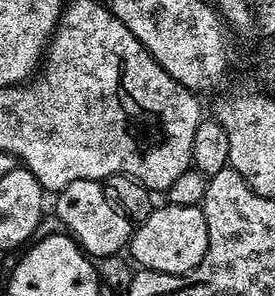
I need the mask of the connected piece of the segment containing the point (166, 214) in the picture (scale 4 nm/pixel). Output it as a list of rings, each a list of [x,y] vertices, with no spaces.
[[[159,205],[148,216],[146,222],[137,223],[130,235],[128,254],[131,254],[143,270],[155,270],[161,274],[192,273],[204,260],[204,252],[208,252],[208,224],[204,220],[201,205],[172,206]]]

